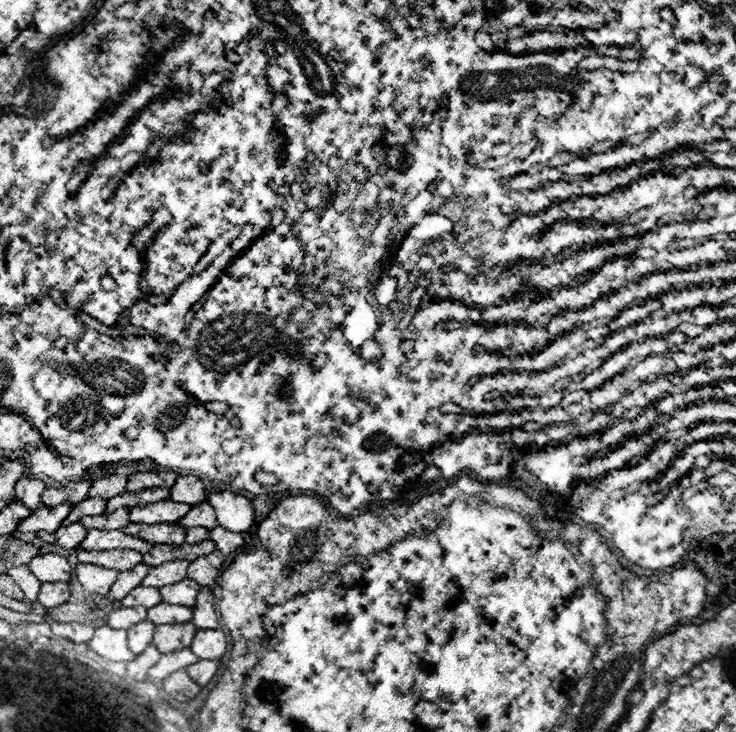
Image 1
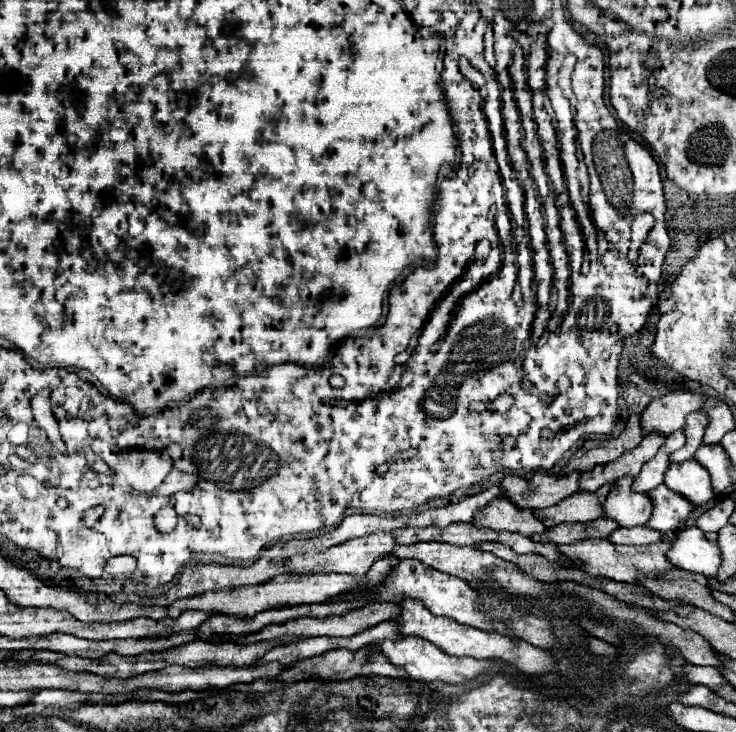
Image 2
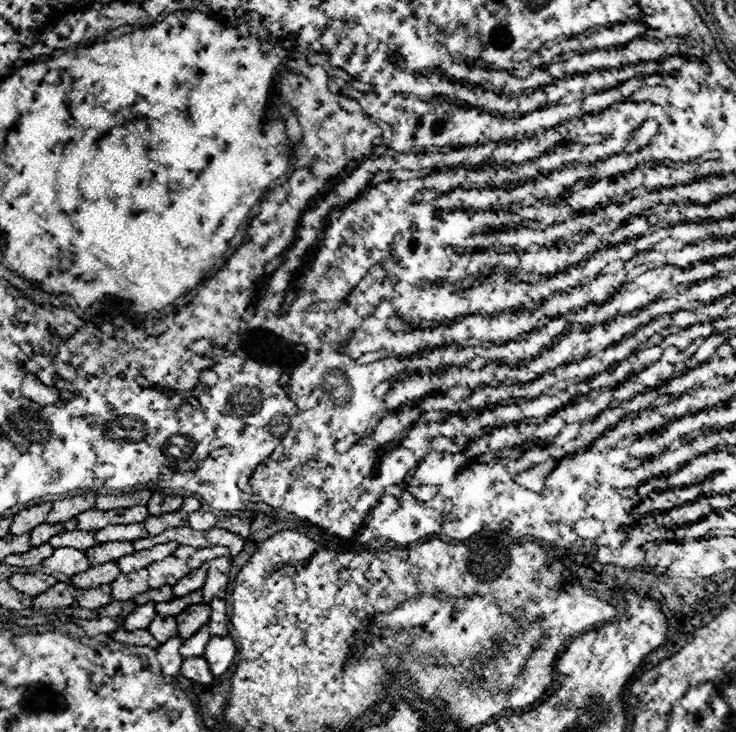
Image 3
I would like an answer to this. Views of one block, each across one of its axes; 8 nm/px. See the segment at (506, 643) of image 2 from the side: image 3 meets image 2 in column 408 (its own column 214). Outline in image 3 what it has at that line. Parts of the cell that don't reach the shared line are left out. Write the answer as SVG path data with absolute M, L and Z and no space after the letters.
M212 600L210 602L212 614L208 620L208 628L212 636L228 636L228 610L224 600Z

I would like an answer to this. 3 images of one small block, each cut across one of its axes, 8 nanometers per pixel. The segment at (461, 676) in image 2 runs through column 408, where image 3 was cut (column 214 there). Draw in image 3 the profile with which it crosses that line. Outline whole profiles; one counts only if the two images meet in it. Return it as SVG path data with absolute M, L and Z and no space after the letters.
M226 636L226 638L210 638L210 642L206 646L206 652L204 652L204 658L206 658L212 674L214 676L222 676L220 674L224 674L230 668L232 660L234 660L233 665L227 672L234 674L239 658L238 650L239 644L237 644L236 653L236 644L234 644L234 640L230 636Z

